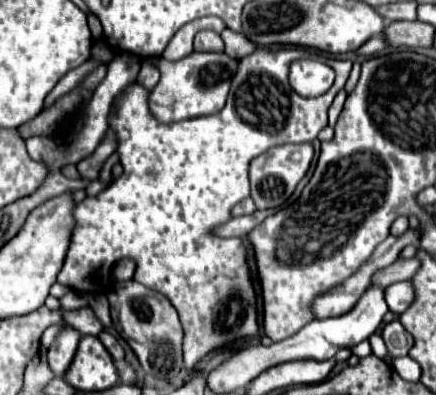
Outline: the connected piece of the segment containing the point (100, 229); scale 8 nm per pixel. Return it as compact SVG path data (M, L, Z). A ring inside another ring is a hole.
M256 48L250 56L238 62L226 106L218 114L198 116L174 124L158 122L146 104L148 90L140 84L130 84L116 98L118 112L108 117L109 127L118 134L118 154L124 172L98 196L86 198L76 206L76 230L72 234L72 244L68 248L64 266L58 274L58 282L78 292L106 293L104 288L110 282L112 262L134 258L134 280L162 292L178 310L184 328L184 362L188 370L192 370L204 354L216 350L218 346L258 334L256 294L250 280L250 268L246 264L244 242L240 238L218 238L212 234L212 230L228 222L232 206L250 196L248 166L256 156L278 144L312 142L318 136L318 132L328 124L328 108L334 96L344 88L350 70L350 60L332 60L300 48ZM312 54L336 70L336 80L326 94L318 98L302 98L290 86L289 66L294 60L312 58Z

